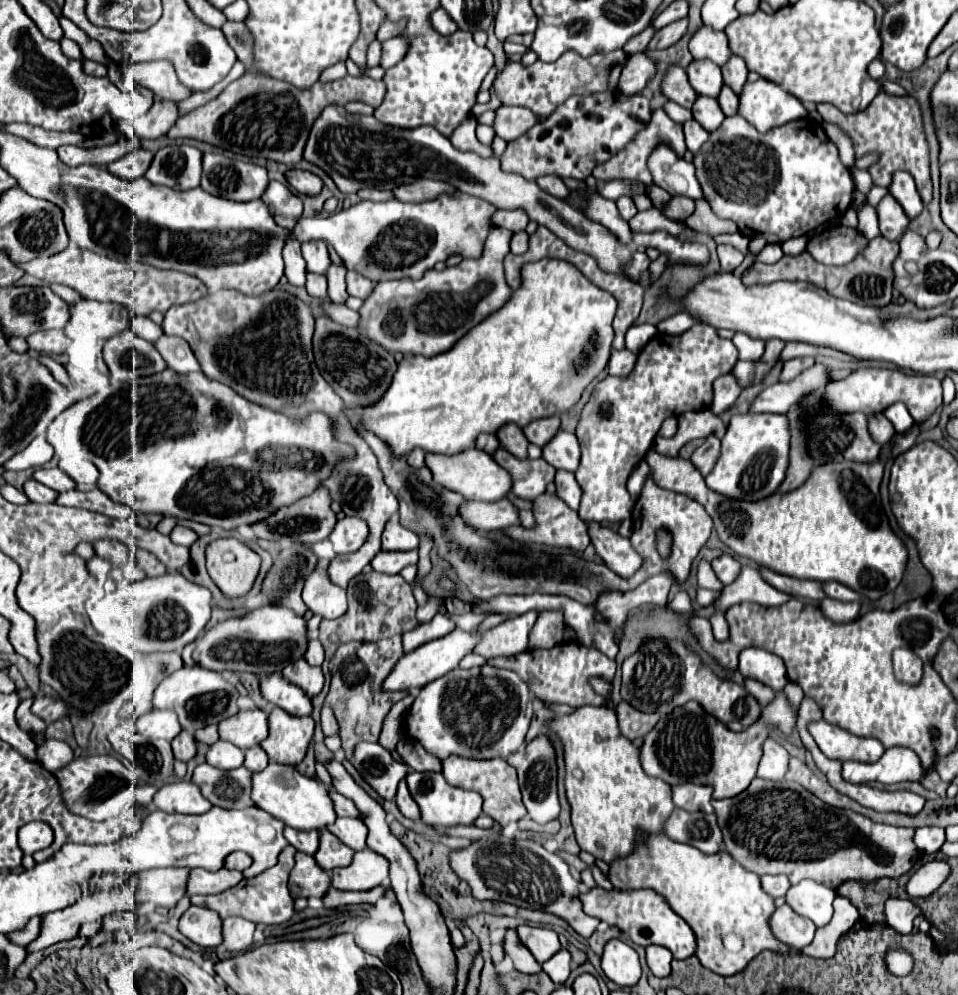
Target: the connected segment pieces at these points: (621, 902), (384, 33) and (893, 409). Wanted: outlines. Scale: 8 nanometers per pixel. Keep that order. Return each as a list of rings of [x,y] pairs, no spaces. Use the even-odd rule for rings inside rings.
[[[594,887],[580,895],[582,909],[586,915],[596,917],[600,921],[606,921],[610,927],[618,927],[622,933],[630,937],[632,943],[648,947],[648,945],[662,945],[670,949],[674,959],[684,959],[694,955],[696,951],[696,937],[688,923],[680,919],[666,903],[664,897],[660,897],[652,889],[632,889],[632,891],[620,891],[612,889],[606,891],[602,887]]]
[[[384,21],[384,23],[380,25],[378,33],[376,33],[376,39],[378,39],[378,41],[386,41],[386,39],[390,39],[390,37],[396,37],[402,27],[404,27],[404,21],[402,21],[402,23],[388,23],[388,21]]]
[[[894,403],[894,405],[890,405],[890,407],[884,411],[884,415],[886,415],[888,421],[894,425],[896,433],[902,433],[902,431],[906,431],[906,429],[910,429],[910,427],[914,425],[914,419],[910,417],[910,413],[908,413],[908,409],[906,409],[904,403]]]

